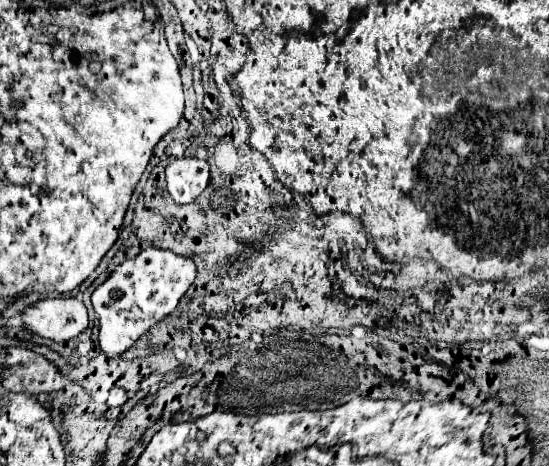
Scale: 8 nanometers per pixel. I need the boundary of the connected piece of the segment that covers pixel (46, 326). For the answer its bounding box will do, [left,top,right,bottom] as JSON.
[23,298,87,342]

